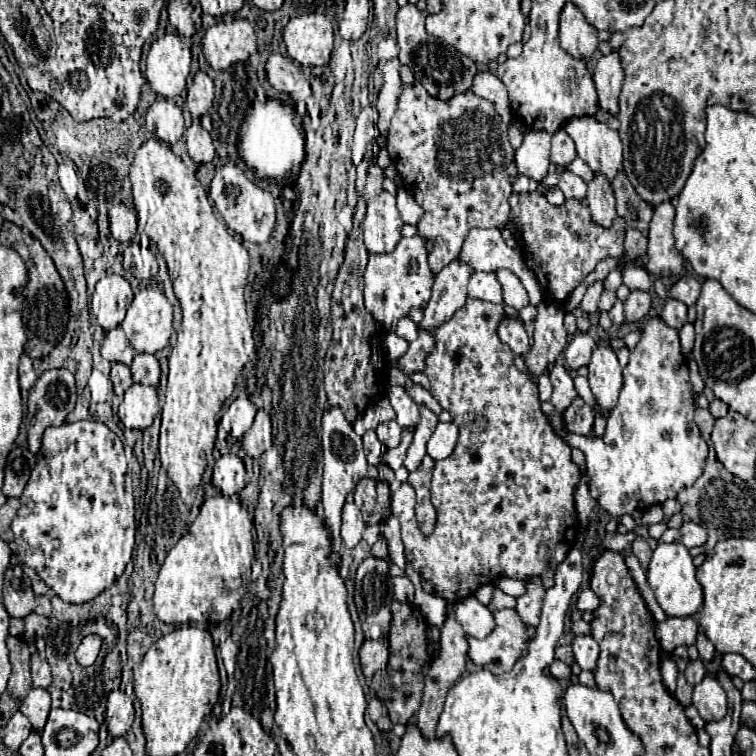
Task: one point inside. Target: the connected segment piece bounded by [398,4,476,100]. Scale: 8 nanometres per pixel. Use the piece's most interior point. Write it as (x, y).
(442, 69)

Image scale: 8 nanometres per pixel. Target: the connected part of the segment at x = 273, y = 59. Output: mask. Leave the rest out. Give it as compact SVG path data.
M274 54L268 58L266 76L278 92L286 92L292 100L306 100L312 94L310 82L304 78L300 66L296 66L282 54Z

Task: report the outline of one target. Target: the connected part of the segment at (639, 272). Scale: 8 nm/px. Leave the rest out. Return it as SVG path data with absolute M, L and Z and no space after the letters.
M622 264L622 266L624 266L624 270L622 270L624 284L630 290L642 290L642 292L650 290L650 286L652 286L650 274L642 266L626 266L626 264Z

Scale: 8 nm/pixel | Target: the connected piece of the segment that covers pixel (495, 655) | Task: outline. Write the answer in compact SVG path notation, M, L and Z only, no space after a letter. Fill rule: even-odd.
M498 610L494 612L494 620L496 626L484 640L466 636L470 644L468 656L476 666L502 674L526 656L528 634L516 610Z

